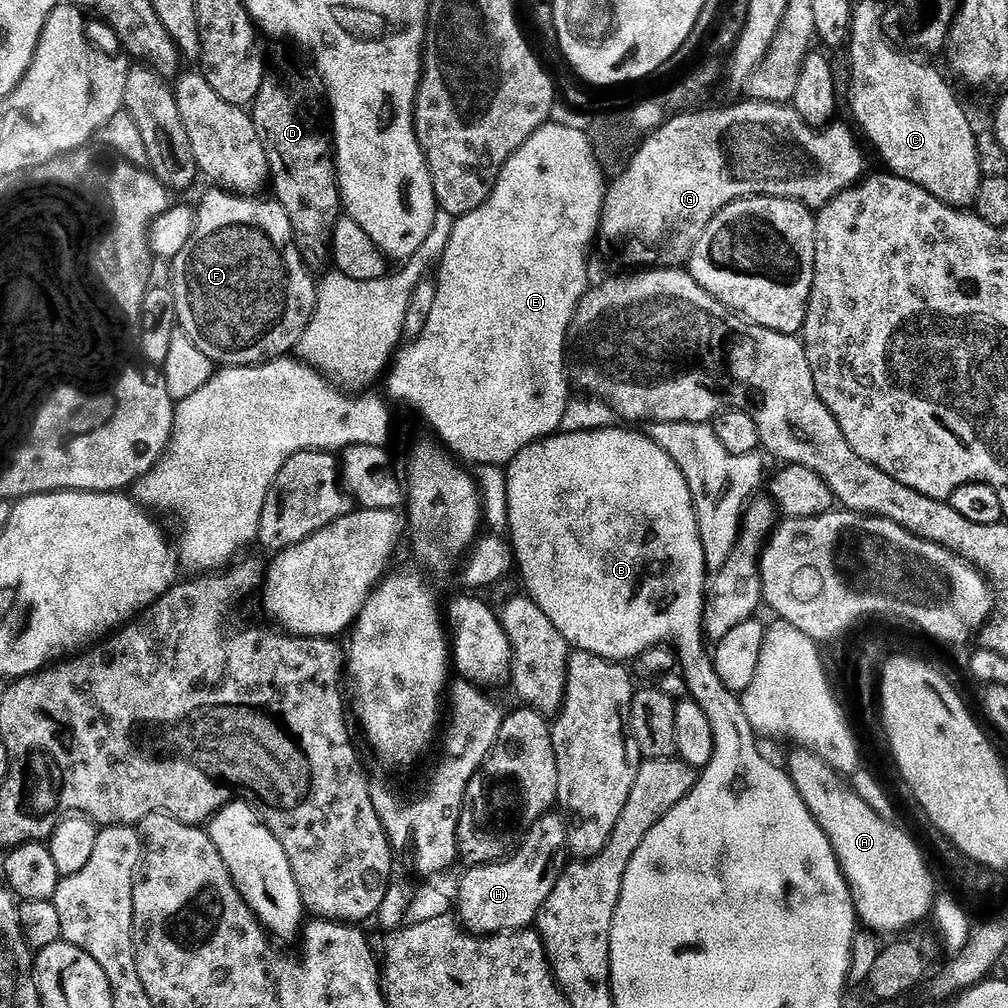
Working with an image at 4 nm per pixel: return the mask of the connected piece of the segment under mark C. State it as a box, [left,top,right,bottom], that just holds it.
[850,3,982,210]

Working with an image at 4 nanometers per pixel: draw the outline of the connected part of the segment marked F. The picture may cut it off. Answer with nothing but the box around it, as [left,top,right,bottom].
[170,186,318,366]

